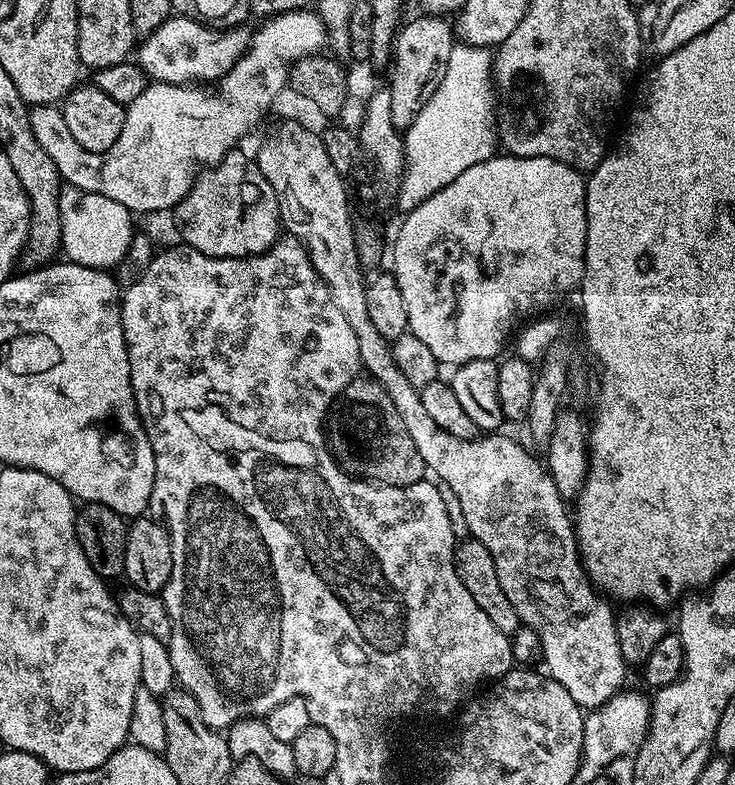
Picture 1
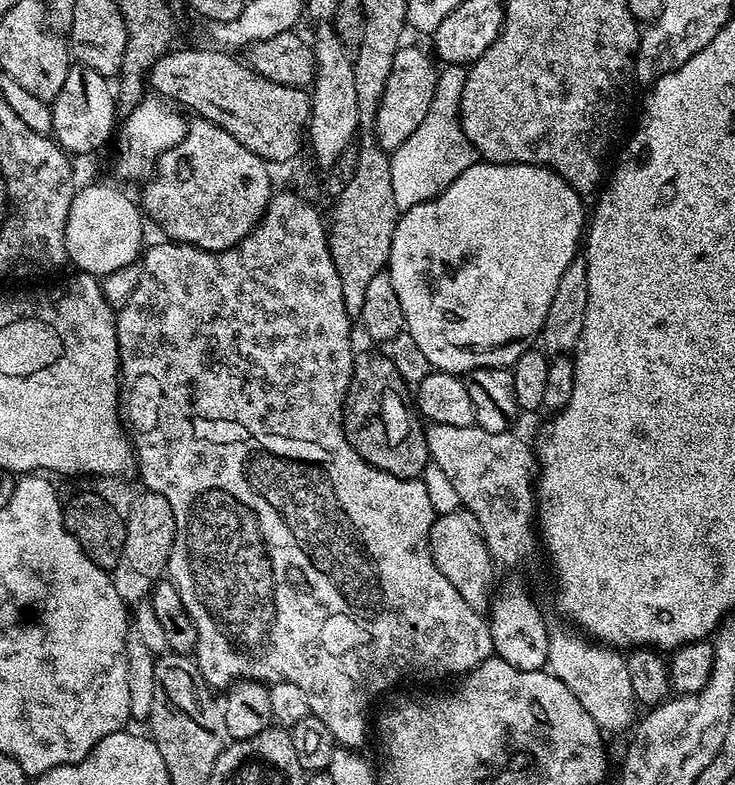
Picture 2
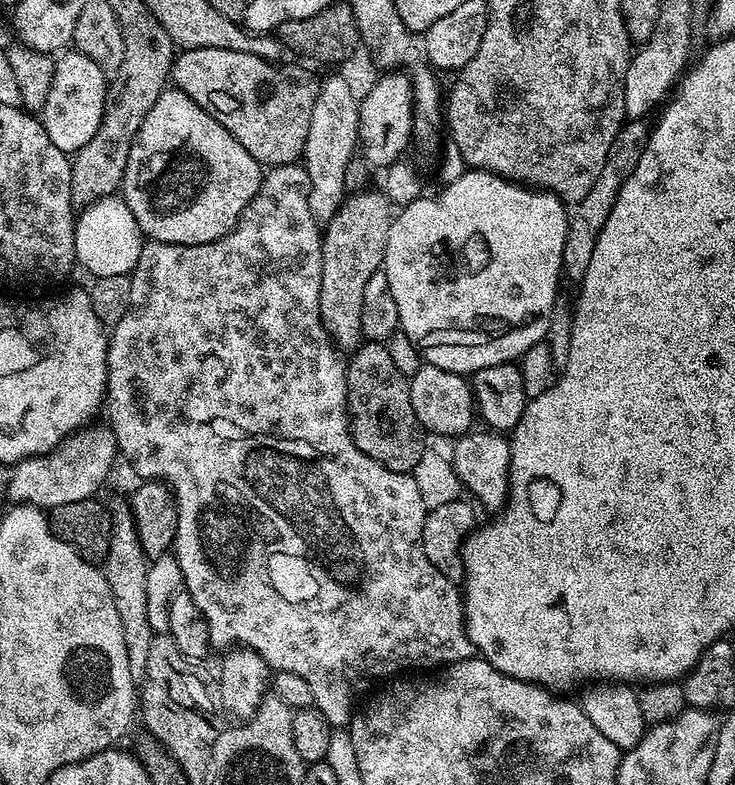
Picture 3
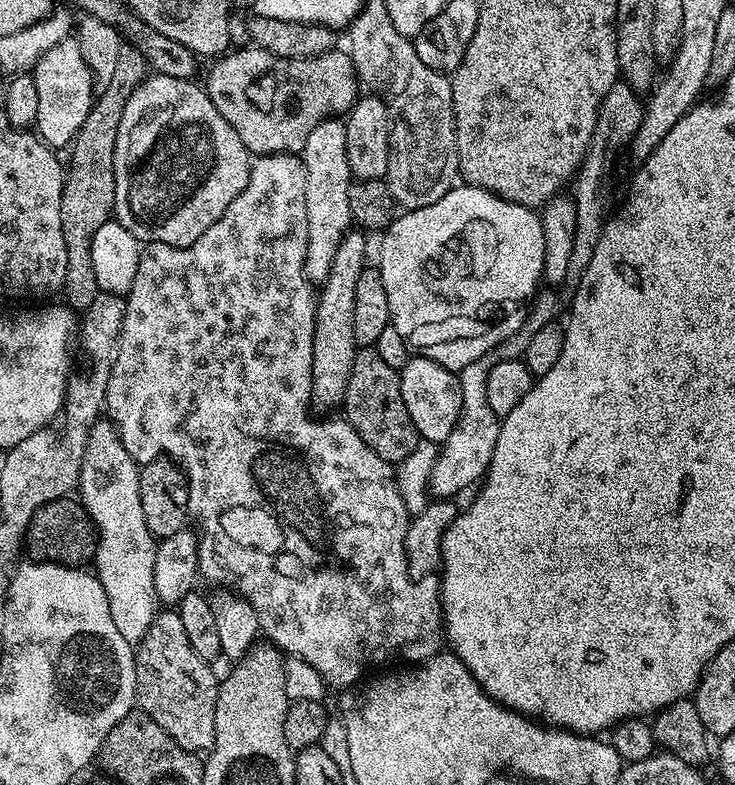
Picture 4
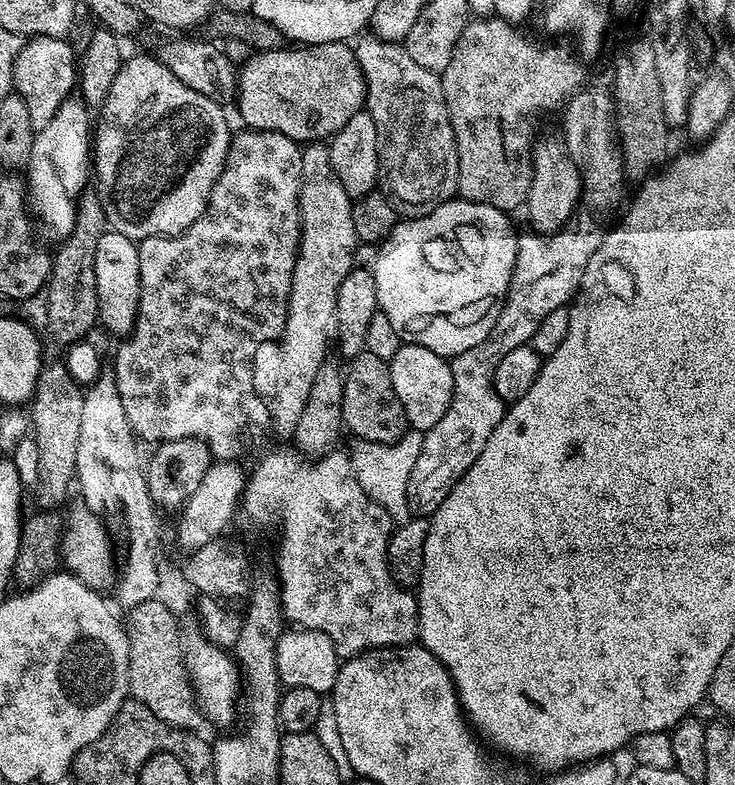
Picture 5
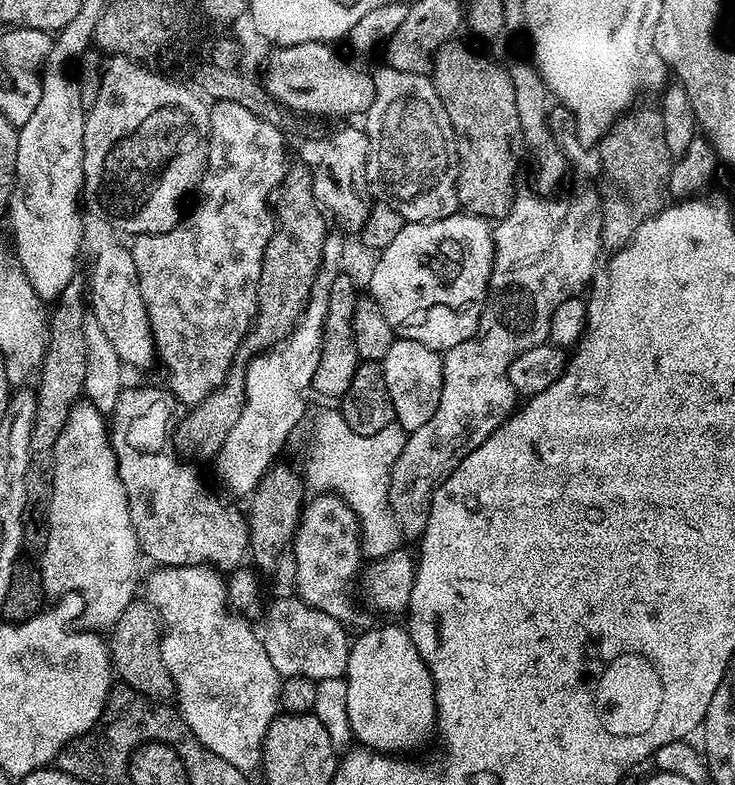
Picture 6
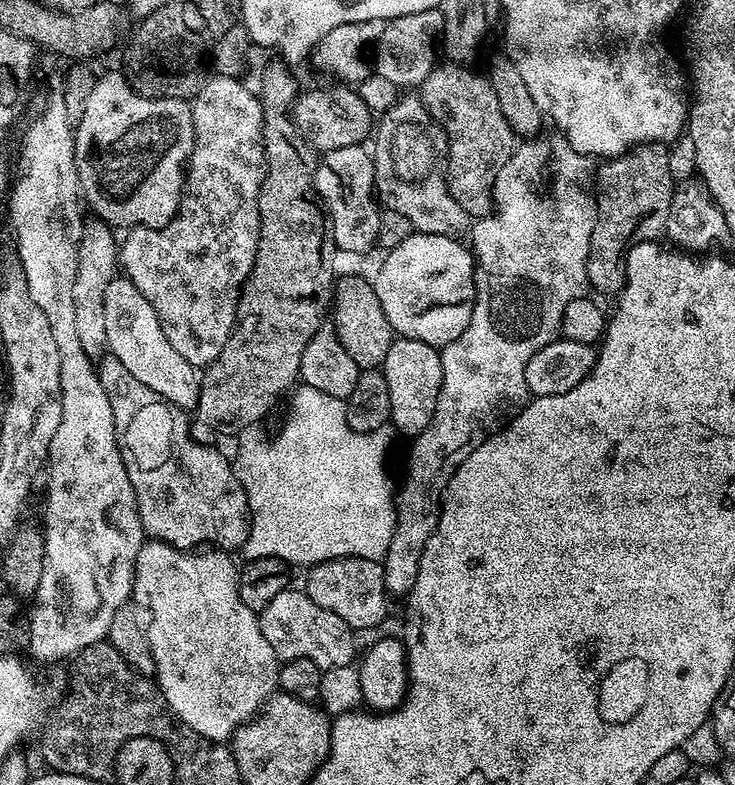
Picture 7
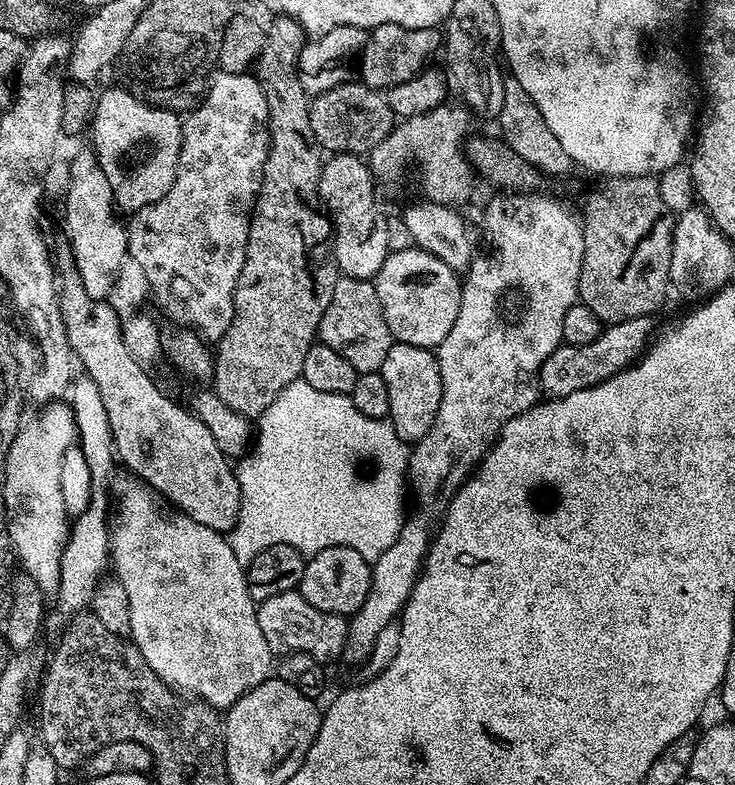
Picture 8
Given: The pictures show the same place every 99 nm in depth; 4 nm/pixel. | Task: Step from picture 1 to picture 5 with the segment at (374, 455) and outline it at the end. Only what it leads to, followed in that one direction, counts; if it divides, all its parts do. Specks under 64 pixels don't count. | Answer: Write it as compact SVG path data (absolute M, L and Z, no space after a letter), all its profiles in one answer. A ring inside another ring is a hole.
M367 350L362 351L357 354L357 356L351 357L350 363L352 365L347 365L345 374L344 374L344 394L342 396L342 418L344 419L345 429L350 433L353 432L353 437L356 440L369 440L375 444L393 444L398 442L403 438L405 432L409 431L408 419L406 414L402 410L402 402L398 402L398 394L394 394L394 382L390 382L390 370L388 369L388 361L383 360L382 358L376 357L374 354L370 354Z

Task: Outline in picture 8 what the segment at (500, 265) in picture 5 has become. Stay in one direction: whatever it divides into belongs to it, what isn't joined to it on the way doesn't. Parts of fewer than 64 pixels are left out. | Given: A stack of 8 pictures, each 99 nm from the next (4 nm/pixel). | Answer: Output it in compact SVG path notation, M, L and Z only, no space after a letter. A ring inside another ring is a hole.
M413 246L401 252L389 252L374 283L393 341L433 350L439 348L442 338L450 334L454 318L458 318L461 277L446 262L434 258L434 254Z

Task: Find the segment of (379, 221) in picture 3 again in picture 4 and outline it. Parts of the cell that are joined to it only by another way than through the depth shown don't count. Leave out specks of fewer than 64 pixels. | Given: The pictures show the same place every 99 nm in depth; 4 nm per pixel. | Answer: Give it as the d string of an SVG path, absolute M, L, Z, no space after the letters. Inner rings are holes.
M360 230L347 232L338 246L338 254L334 254L330 274L318 288L311 407L320 414L331 413L328 412L331 408L339 409L343 405L346 386L350 386L350 370L354 370L358 347L354 338L354 290L358 290L358 274L362 274L366 266L364 255L368 252L368 244L363 235L365 233Z

